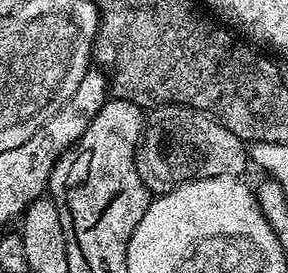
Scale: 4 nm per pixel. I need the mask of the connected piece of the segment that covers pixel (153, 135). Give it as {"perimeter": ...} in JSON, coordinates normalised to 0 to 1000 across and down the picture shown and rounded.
{"perimeter":[[[556,381],[503,414],[493,505],[476,549],[465,553],[465,590],[472,623],[507,685],[549,696],[566,681],[646,674],[660,659],[705,659],[753,645],[837,648],[840,626],[854,615],[854,542],[861,542],[858,516],[806,491],[806,476],[792,476],[743,429],[719,425],[708,410],[684,410],[649,381]]]}

